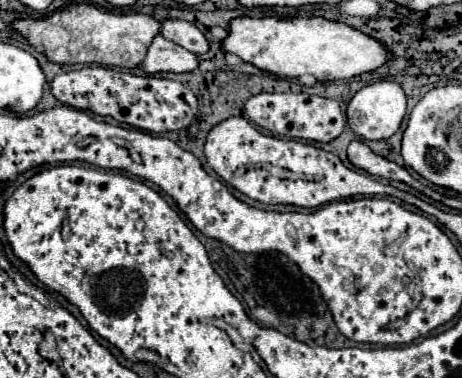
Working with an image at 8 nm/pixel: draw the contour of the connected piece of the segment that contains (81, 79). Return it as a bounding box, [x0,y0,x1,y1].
[52,67,198,133]

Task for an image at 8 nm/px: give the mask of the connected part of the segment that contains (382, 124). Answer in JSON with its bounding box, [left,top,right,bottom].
[346,81,406,141]

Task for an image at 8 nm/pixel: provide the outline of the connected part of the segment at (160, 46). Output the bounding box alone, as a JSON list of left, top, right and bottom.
[142,35,198,75]

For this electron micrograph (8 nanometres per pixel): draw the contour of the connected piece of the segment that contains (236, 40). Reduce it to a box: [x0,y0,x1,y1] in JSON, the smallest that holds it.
[222,17,392,81]

